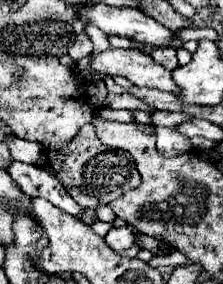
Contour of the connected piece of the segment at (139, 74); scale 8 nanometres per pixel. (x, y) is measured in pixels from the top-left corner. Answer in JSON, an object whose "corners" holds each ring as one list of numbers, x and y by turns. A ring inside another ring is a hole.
{"corners":[[108,47,102,53,90,53,90,67,104,75,122,75,138,87,152,87,160,91,176,91,172,73,152,61,150,55,142,55,136,49]]}

